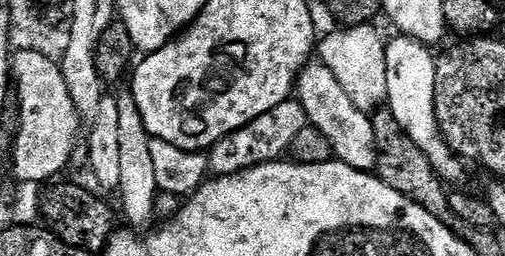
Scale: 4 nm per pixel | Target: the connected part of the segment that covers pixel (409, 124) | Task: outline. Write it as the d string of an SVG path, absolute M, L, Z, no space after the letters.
M399 34L398 39L386 43L386 103L388 110L394 114L396 121L400 121L400 129L412 137L412 141L419 147L429 148L429 143L439 138L438 122L434 116L434 97L436 95L436 55L427 44L410 39L409 36Z

